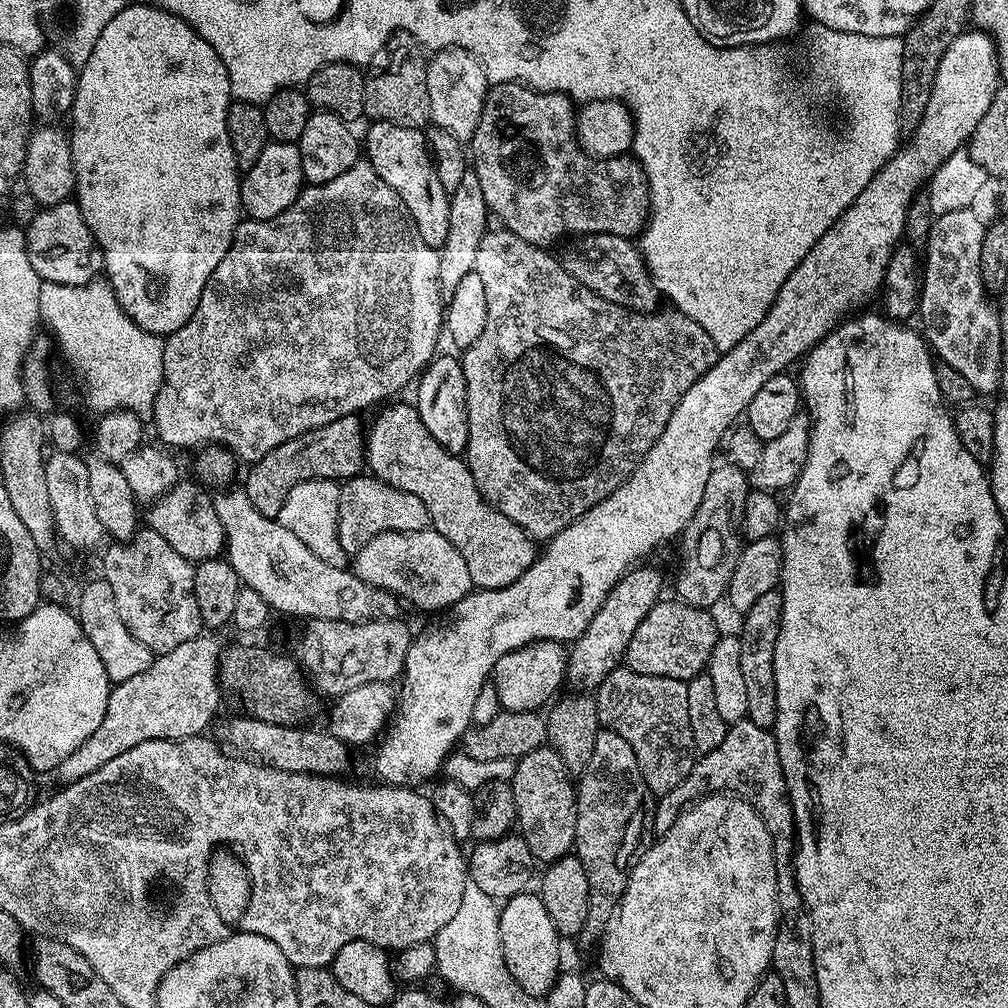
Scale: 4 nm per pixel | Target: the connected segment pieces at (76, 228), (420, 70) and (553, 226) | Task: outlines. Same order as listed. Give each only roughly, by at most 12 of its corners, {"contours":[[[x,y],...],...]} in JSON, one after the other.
{"contours":[[[75,199],[41,207],[23,229],[41,281],[82,286],[104,252]],[[393,32],[364,78],[364,116],[427,129],[425,49]],[[494,84],[470,168],[503,227],[537,246],[635,237],[631,155],[576,139],[563,92]]]}

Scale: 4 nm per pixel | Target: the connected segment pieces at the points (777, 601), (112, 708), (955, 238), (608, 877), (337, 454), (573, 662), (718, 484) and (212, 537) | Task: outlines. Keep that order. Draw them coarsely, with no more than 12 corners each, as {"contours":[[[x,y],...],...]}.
{"contours":[[[762,594],[738,629],[746,719],[776,726],[782,598]],[[201,634],[115,685],[60,764],[73,784],[217,719],[222,643]],[[933,219],[918,320],[973,393],[1002,379],[1002,330],[980,273],[986,224]],[[601,730],[576,789],[589,933],[641,851],[650,793],[626,738]],[[359,415],[334,418],[255,461],[242,481],[276,518],[294,486],[366,468]],[[633,566],[571,645],[566,684],[595,690],[624,659],[664,576]],[[713,467],[684,527],[676,592],[725,599],[742,547],[748,472]],[[181,479],[146,524],[193,562],[225,551],[213,497]]]}

